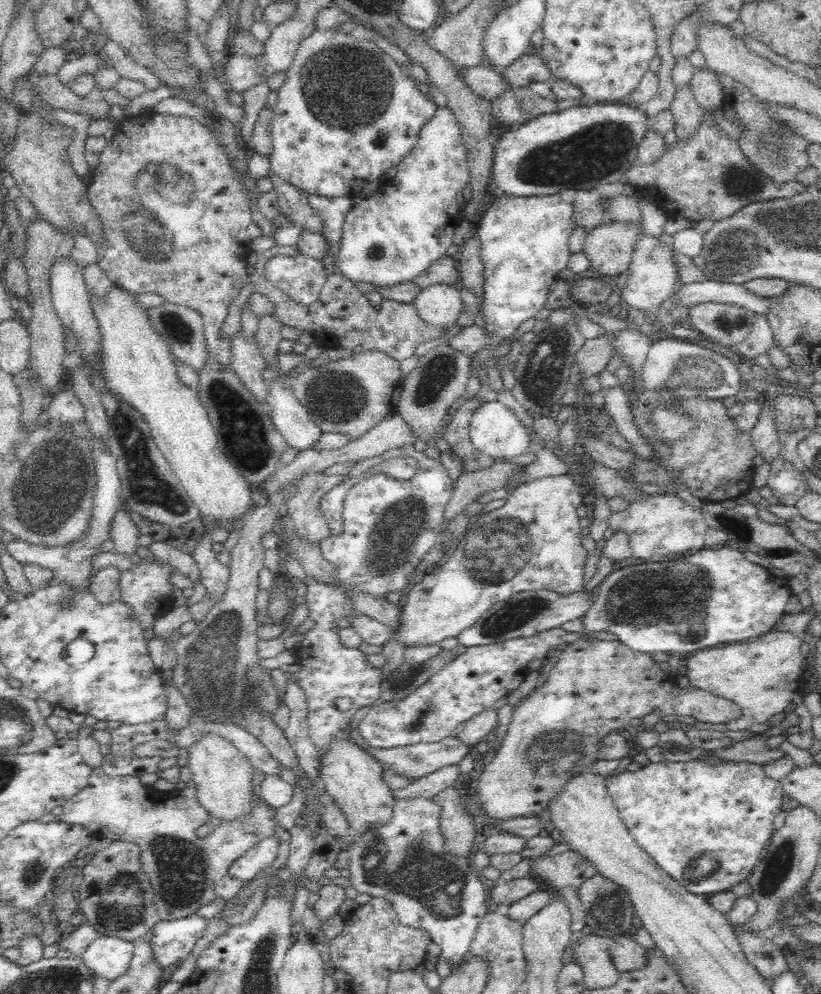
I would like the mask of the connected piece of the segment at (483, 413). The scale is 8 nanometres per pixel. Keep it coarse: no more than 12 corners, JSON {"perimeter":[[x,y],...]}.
{"perimeter":[[505,405],[478,407],[468,436],[494,460],[530,455],[526,425]]}

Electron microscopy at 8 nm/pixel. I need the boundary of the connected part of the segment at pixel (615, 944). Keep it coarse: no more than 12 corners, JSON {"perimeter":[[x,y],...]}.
{"perimeter":[[632,935],[612,939],[609,951],[619,973],[644,968],[647,953]]}

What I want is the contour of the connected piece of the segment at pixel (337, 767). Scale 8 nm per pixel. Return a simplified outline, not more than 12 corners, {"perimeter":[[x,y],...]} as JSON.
{"perimeter":[[344,734],[320,779],[356,836],[390,824],[379,761]]}

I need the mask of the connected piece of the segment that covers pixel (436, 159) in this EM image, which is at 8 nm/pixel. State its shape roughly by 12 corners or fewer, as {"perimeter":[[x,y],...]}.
{"perimeter":[[438,107],[346,214],[335,271],[414,282],[464,220],[467,150]]}

